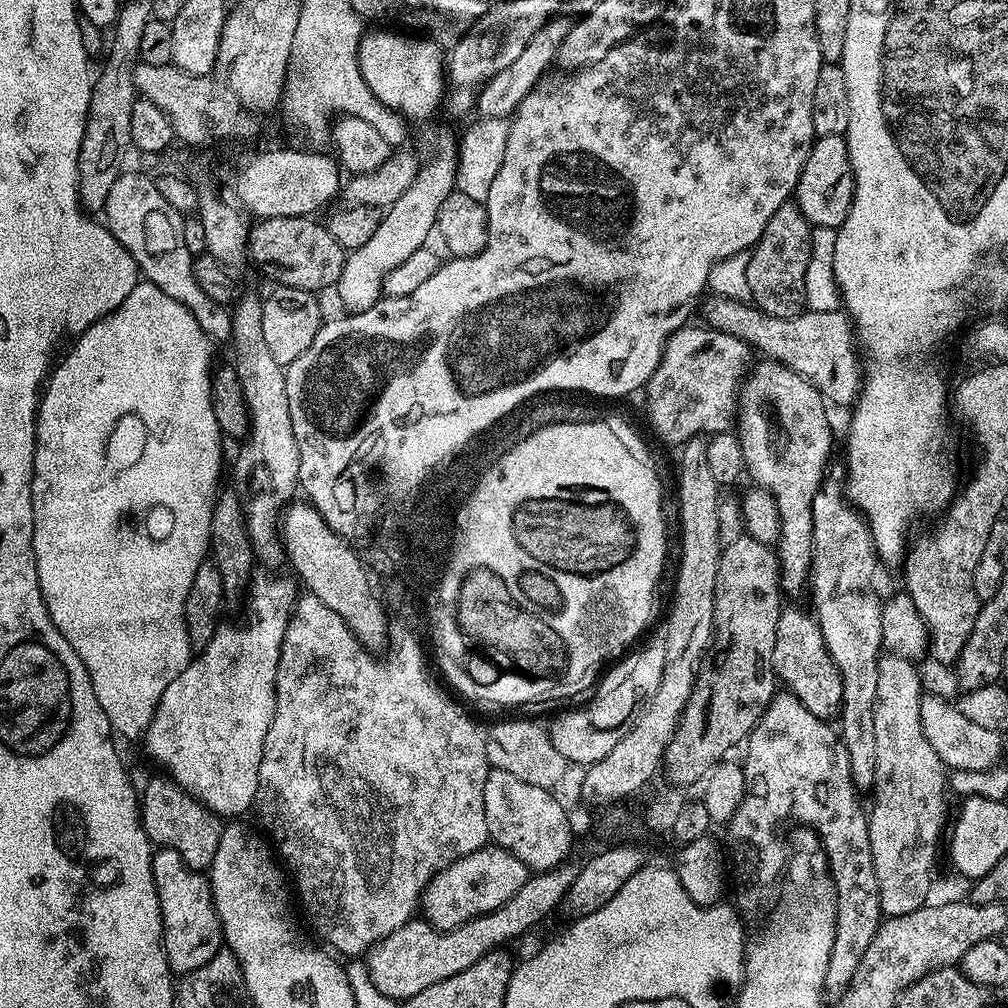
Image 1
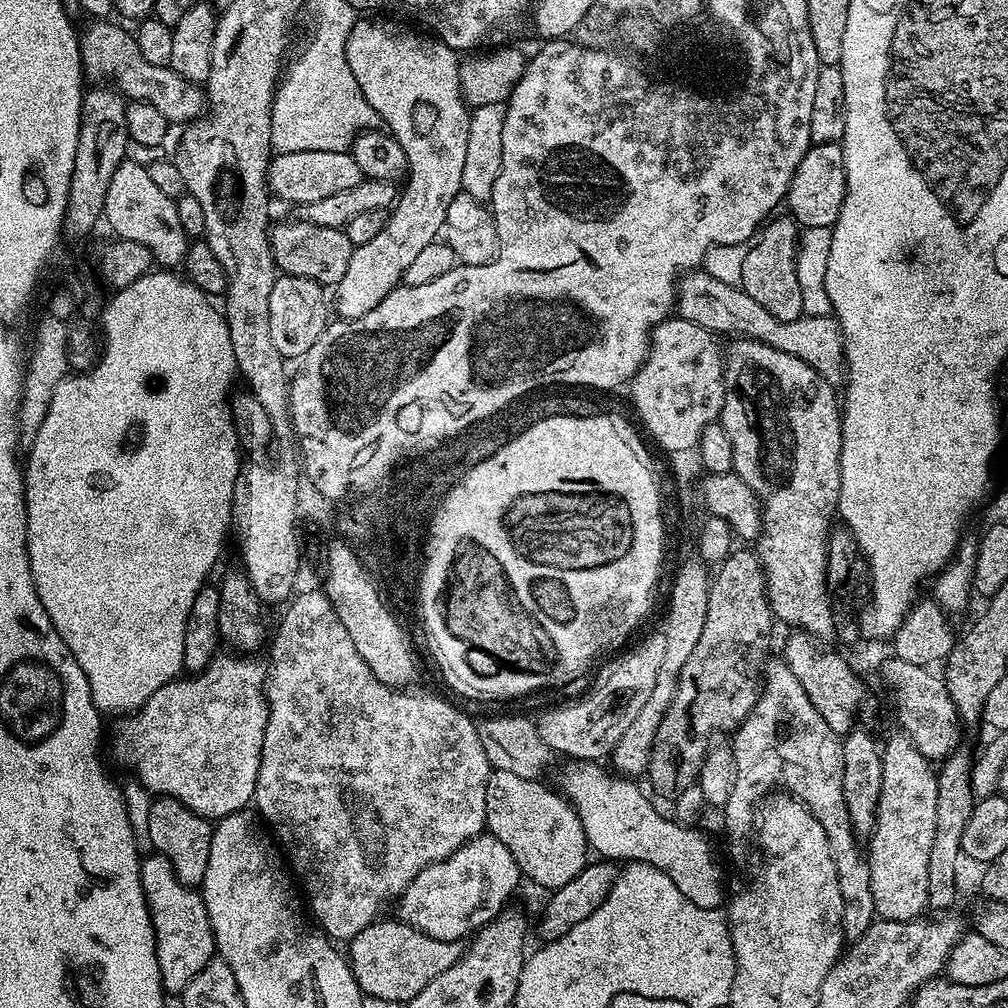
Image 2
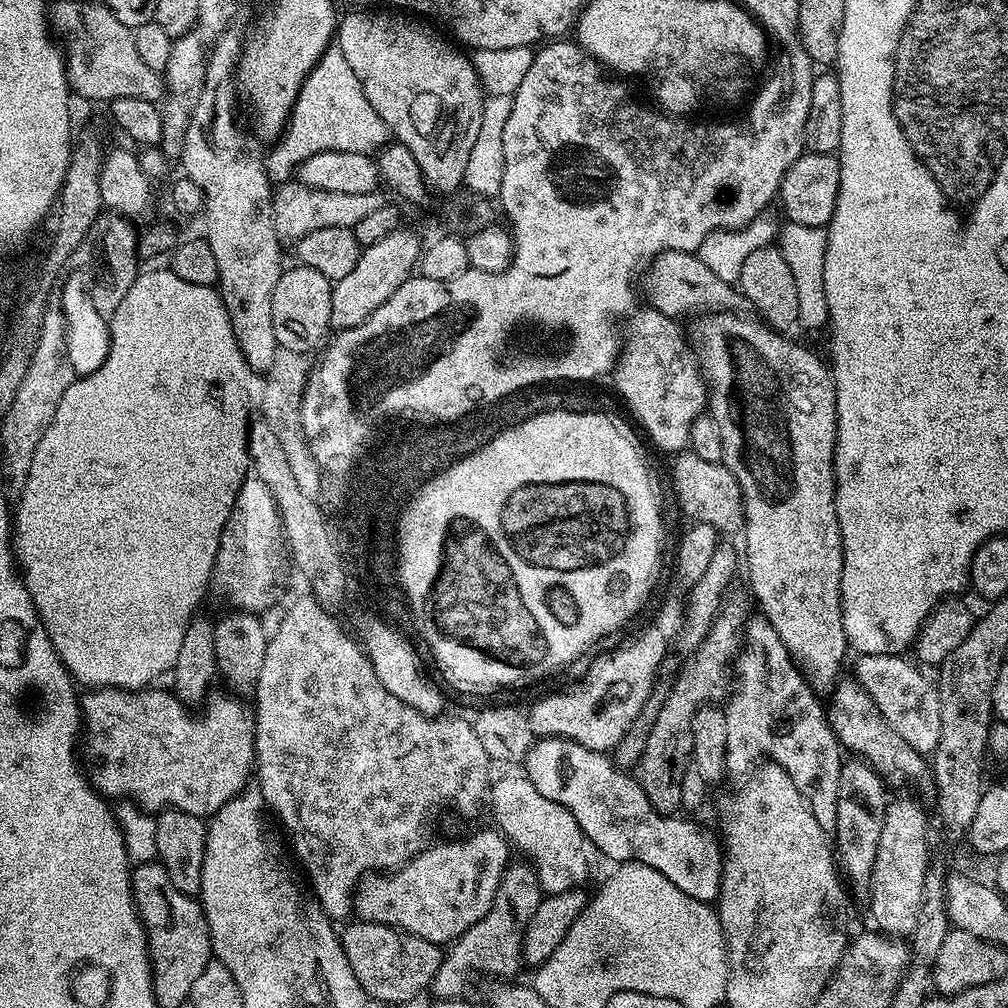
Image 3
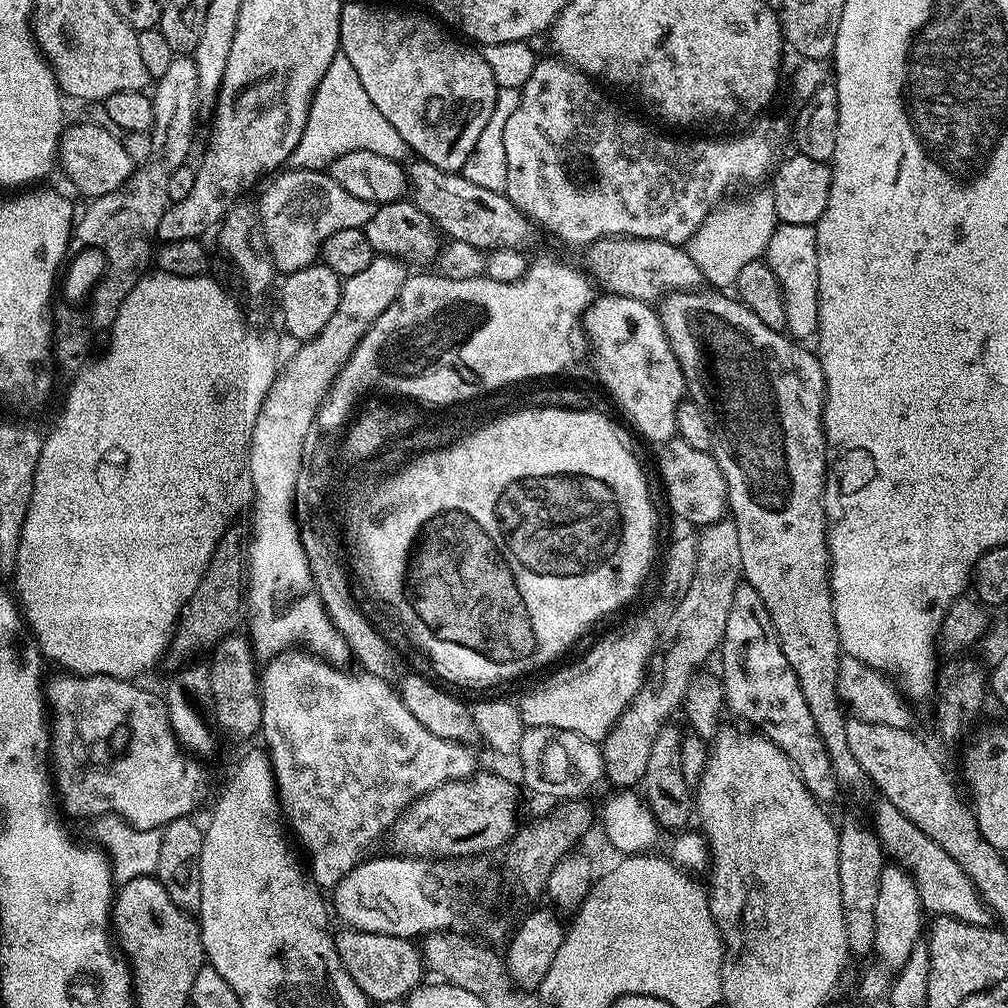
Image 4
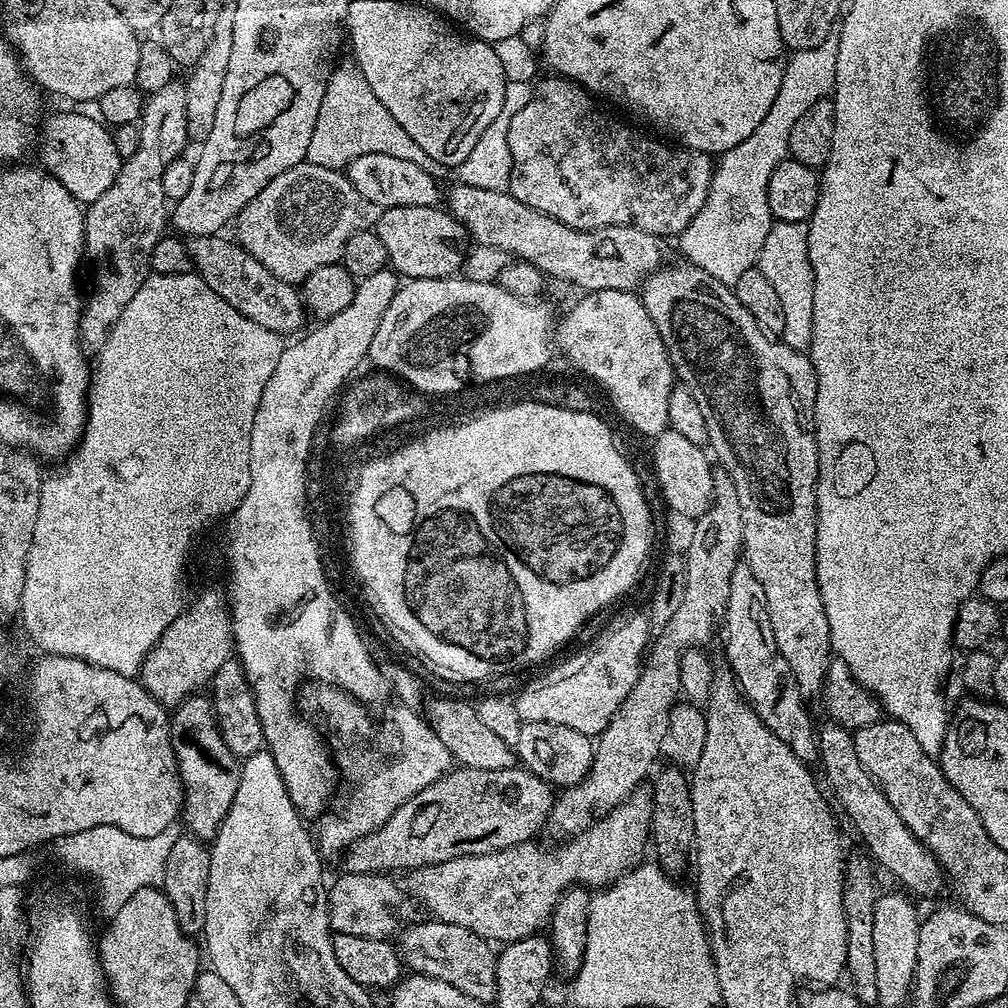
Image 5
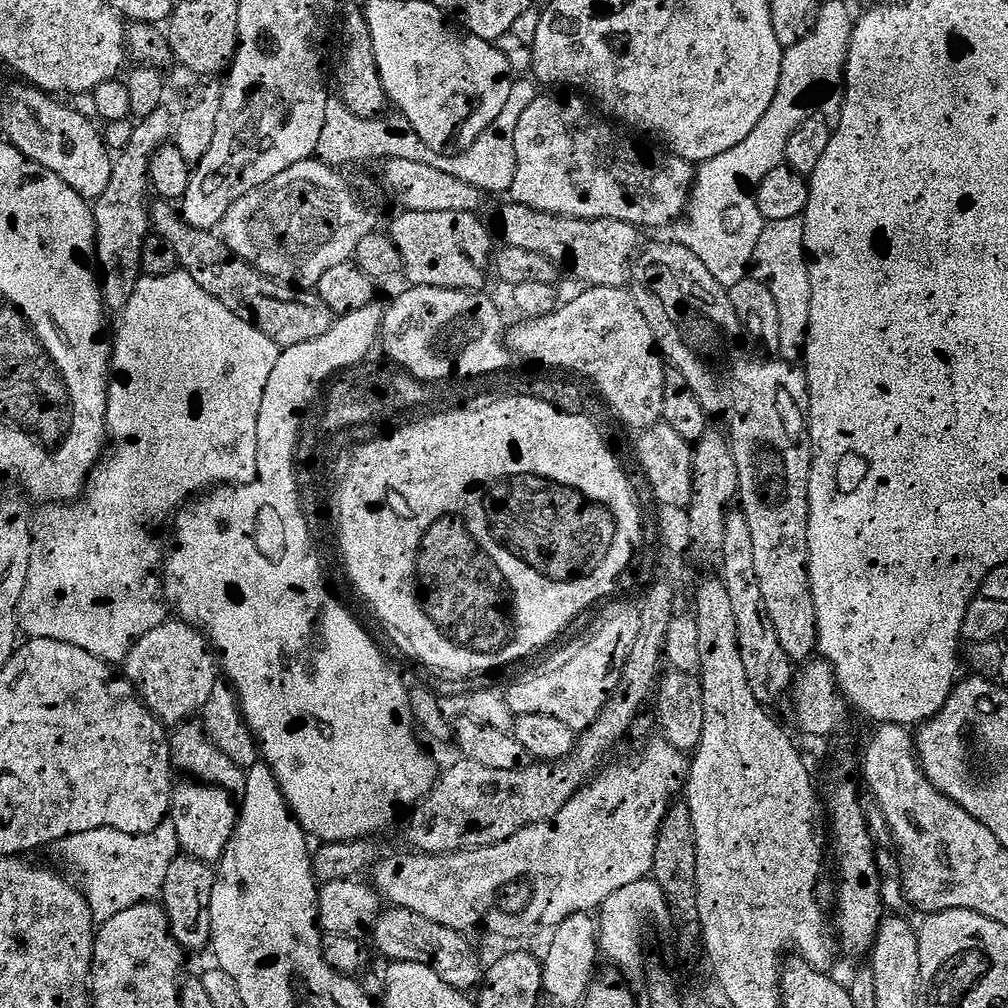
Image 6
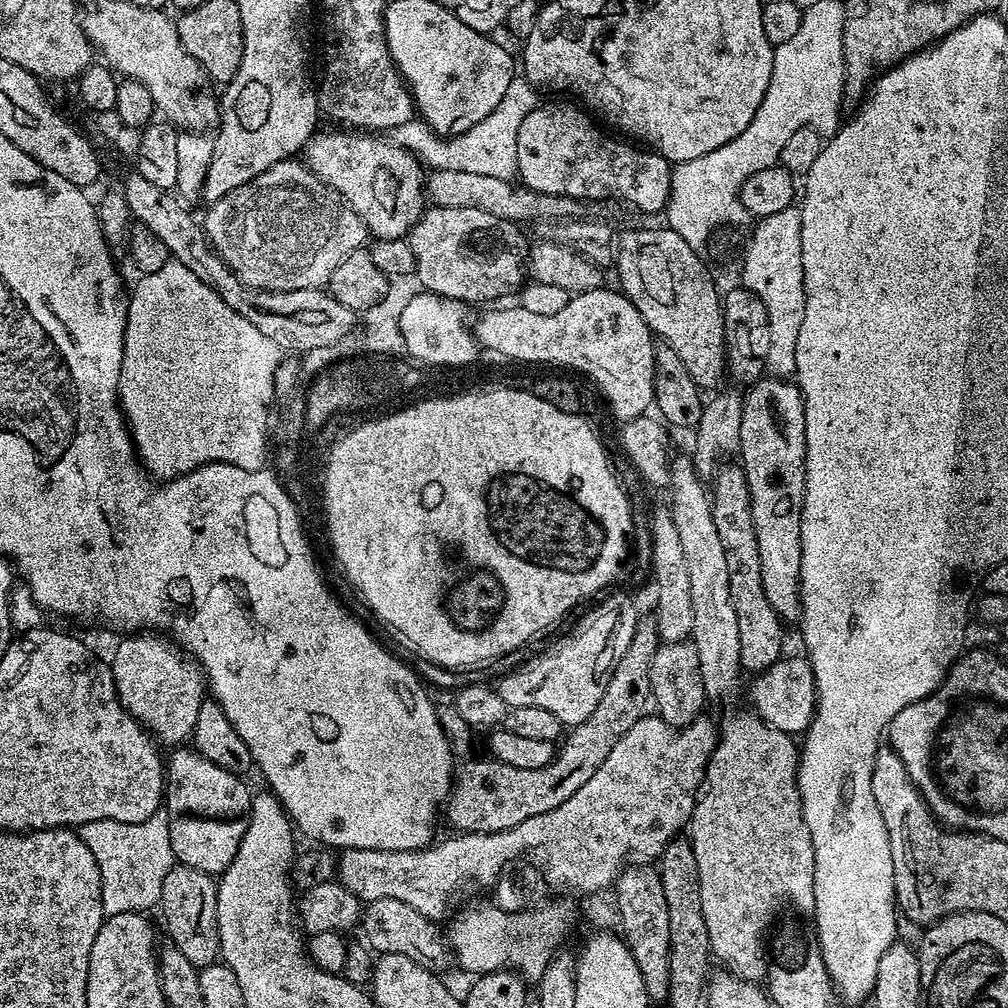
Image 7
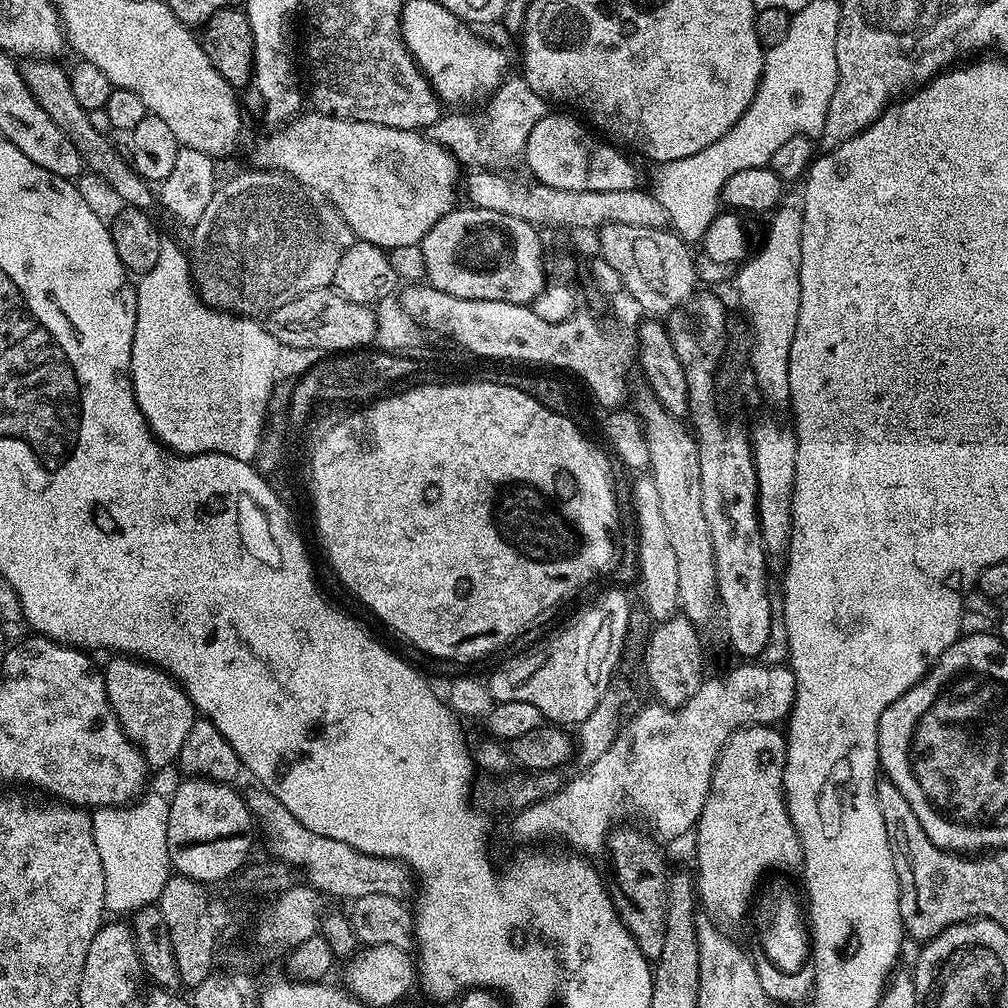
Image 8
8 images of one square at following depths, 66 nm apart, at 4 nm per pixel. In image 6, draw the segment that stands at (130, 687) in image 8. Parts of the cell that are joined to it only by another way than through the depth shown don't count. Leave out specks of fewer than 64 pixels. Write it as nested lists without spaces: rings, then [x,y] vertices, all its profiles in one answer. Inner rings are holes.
[[[166,618],[154,630],[139,636],[128,647],[122,667],[124,679],[165,726],[183,724],[195,717],[218,682],[218,657],[208,637],[179,618]]]

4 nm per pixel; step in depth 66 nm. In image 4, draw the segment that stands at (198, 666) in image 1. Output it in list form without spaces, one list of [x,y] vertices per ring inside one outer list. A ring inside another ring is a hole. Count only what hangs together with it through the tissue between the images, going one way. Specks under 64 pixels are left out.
[[[59,675],[49,684],[47,681],[46,704],[52,719],[50,764],[63,811],[72,816],[119,818],[141,832],[160,830],[178,818],[191,817],[192,811],[208,796],[208,772],[199,759],[181,748],[170,724],[167,703],[154,693],[139,688],[136,685],[139,683],[132,680],[119,680],[113,676]]]

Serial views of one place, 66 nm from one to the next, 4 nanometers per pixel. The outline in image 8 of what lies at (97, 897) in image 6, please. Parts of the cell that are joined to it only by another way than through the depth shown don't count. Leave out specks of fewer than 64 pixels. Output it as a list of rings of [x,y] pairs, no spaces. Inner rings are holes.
[[[145,795],[139,802],[133,802],[122,808],[98,808],[91,813],[94,846],[98,846],[98,858],[102,858],[102,874],[106,878],[105,909],[109,913],[125,912],[131,914],[137,908],[147,904],[156,904],[162,894],[162,886],[166,886],[172,863],[168,857],[166,846],[166,830],[168,829],[169,797]]]

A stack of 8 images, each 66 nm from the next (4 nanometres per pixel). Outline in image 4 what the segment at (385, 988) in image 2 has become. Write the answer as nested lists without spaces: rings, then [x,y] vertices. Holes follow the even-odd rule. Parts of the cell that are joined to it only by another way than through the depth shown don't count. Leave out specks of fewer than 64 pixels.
[[[341,927],[339,931],[334,936],[338,958],[342,966],[346,966],[346,974],[354,978],[358,990],[366,994],[369,1001],[376,1003],[377,1000],[380,1004],[403,1001],[425,979],[426,965],[421,949],[417,945],[415,948],[412,940],[345,927]]]

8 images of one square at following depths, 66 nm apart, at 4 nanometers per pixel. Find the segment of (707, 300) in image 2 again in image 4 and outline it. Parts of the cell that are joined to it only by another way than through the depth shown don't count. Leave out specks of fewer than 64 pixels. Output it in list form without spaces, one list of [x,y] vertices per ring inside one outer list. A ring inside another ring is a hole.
[[[603,236],[583,249],[589,277],[605,293],[645,302],[656,302],[669,292],[691,292],[699,289],[702,277],[694,258],[681,245],[665,240],[643,240],[637,236]]]

